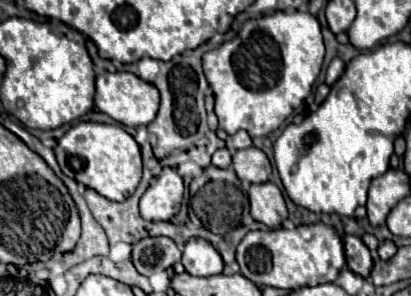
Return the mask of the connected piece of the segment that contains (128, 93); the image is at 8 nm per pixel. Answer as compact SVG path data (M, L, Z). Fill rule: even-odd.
M102 73L96 77L94 103L102 113L110 115L114 121L128 127L140 127L148 125L156 117L160 105L160 93L152 83L142 81L134 73Z

